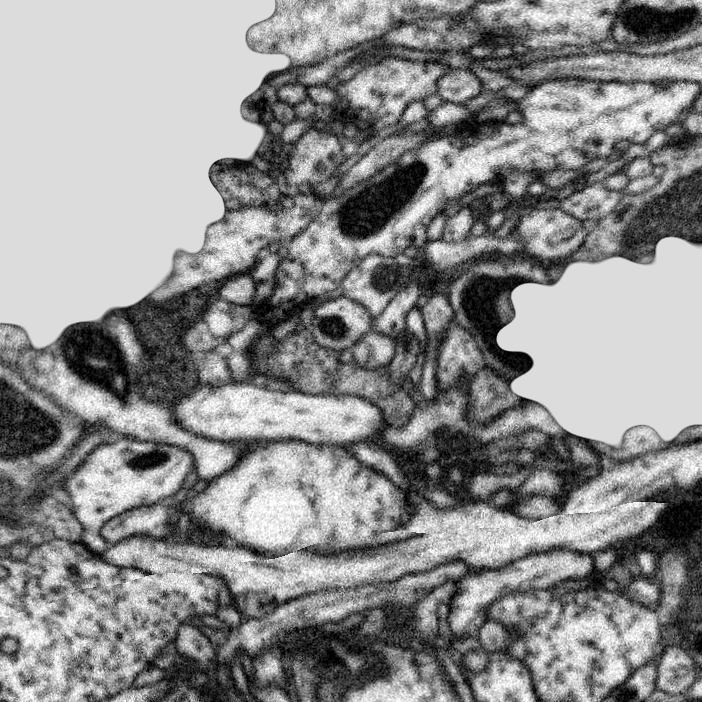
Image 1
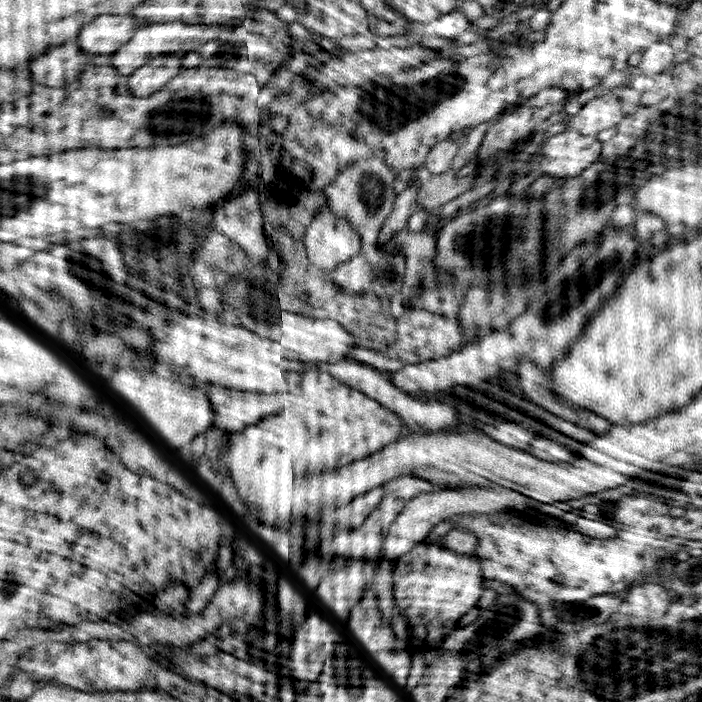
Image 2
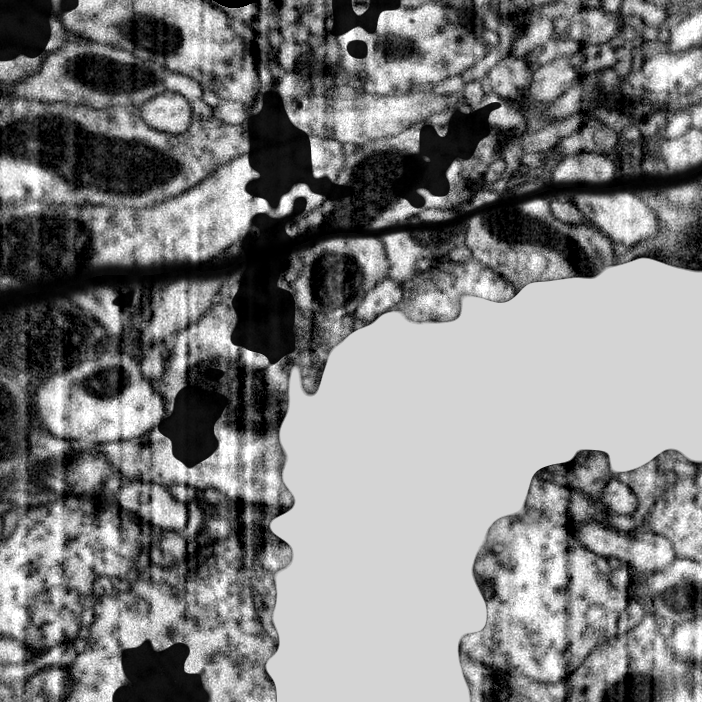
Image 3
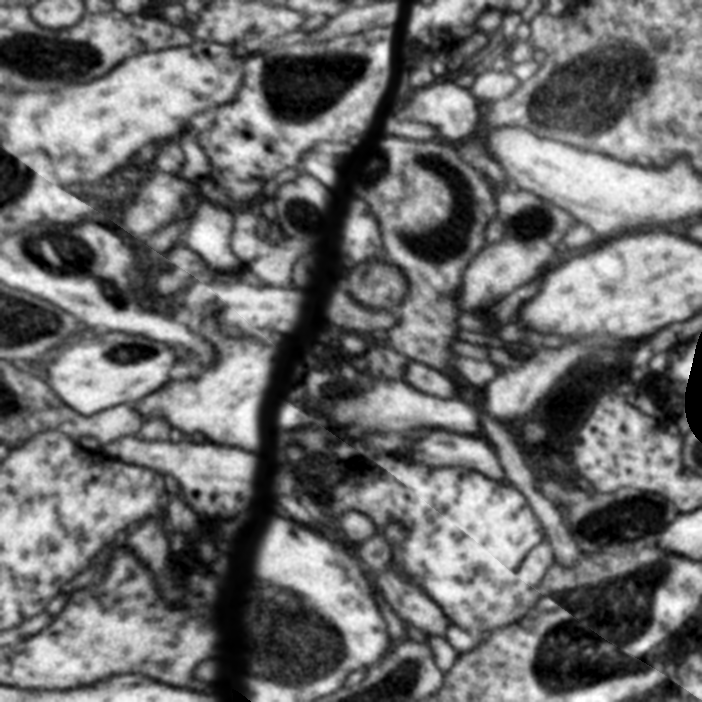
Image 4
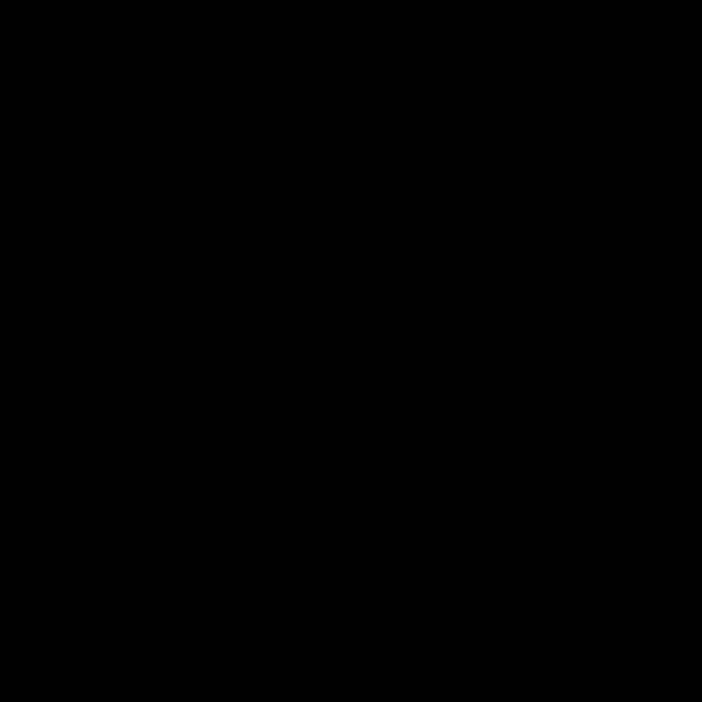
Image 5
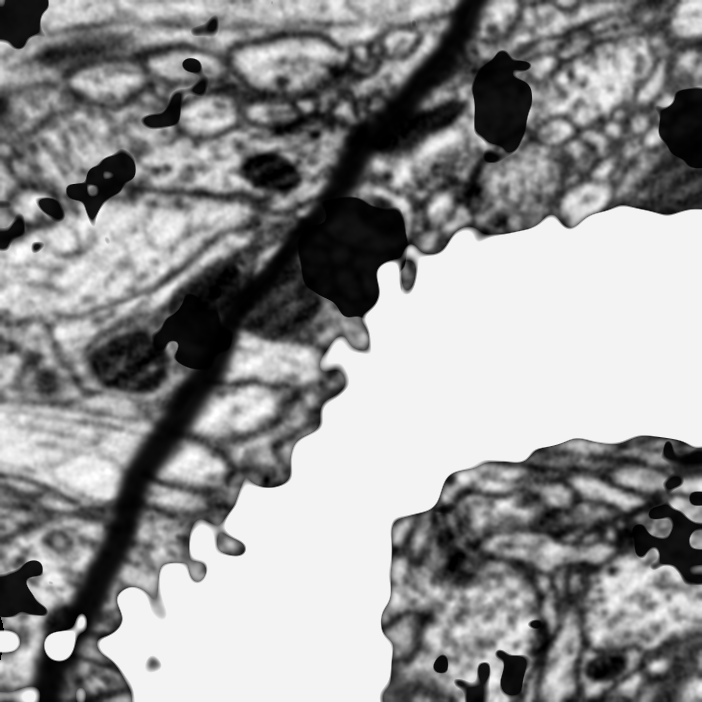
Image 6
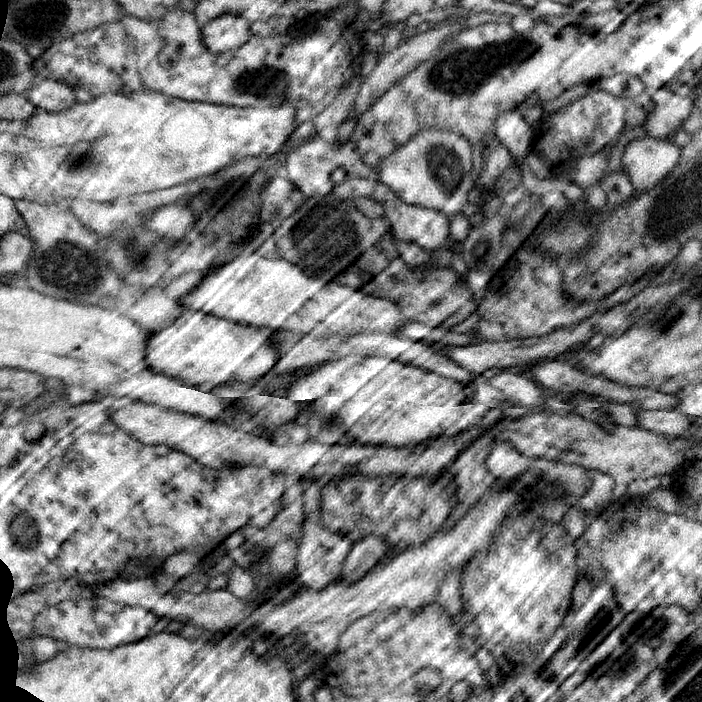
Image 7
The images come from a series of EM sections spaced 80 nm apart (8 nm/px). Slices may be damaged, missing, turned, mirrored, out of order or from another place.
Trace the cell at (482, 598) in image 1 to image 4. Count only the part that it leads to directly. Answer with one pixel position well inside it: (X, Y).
(445, 449)

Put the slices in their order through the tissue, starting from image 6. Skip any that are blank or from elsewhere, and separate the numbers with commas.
6, 7, 2, 1, 4, 3

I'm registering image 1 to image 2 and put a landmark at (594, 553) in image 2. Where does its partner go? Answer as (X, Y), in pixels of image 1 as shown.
(629, 620)

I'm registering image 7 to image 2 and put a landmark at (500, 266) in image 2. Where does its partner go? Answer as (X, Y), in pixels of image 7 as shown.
(585, 270)

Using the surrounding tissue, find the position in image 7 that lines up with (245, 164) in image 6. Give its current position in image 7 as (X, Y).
(256, 78)

